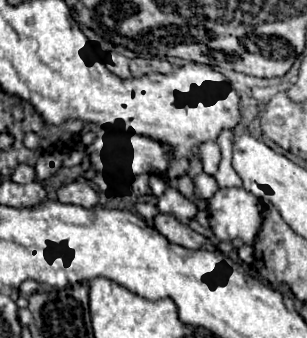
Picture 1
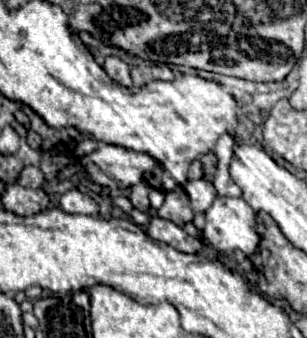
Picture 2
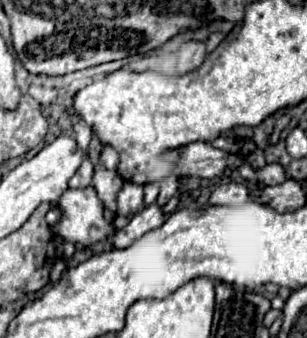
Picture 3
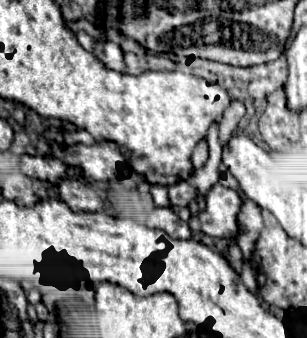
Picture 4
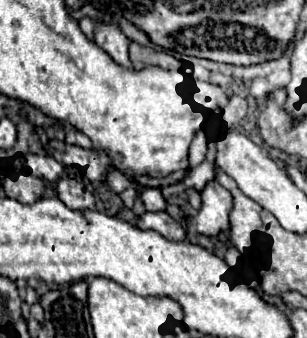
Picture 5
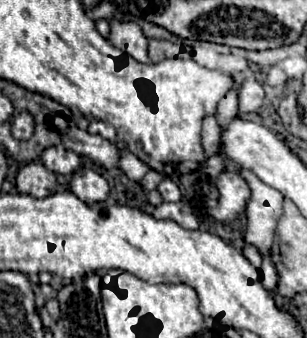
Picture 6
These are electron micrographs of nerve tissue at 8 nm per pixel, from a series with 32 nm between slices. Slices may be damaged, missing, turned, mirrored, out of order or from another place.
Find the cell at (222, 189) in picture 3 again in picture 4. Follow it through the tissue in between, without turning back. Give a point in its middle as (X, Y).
(76, 196)

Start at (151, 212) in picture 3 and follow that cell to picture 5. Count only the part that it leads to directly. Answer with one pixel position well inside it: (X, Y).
(162, 222)

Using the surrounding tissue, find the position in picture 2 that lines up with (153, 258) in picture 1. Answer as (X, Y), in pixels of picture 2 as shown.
(152, 264)

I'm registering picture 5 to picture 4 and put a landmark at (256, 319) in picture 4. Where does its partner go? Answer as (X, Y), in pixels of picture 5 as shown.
(258, 309)

